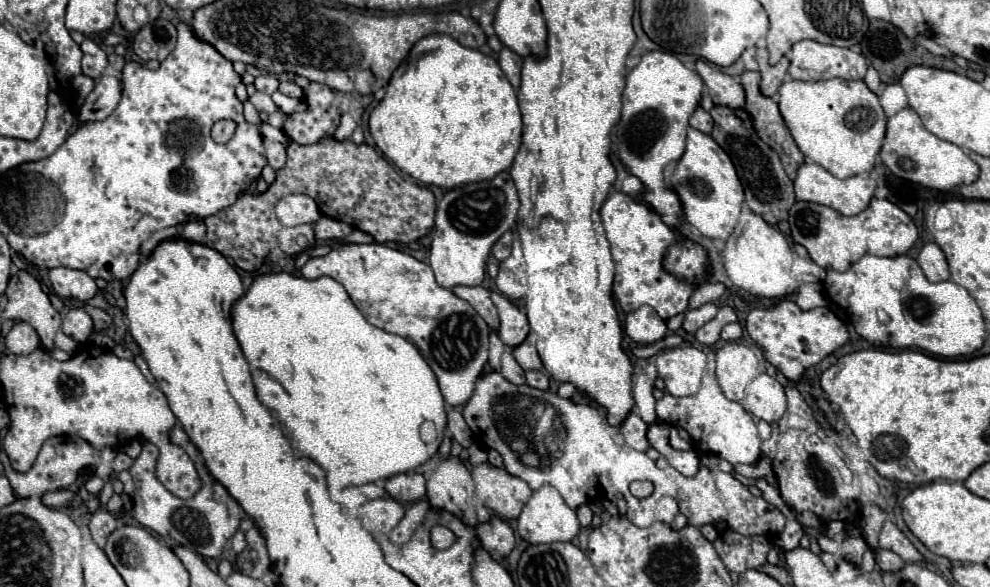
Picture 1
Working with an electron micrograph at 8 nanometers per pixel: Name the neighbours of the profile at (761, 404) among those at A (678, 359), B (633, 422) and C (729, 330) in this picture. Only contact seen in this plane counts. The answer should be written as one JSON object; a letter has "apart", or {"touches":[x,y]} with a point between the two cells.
{"A":"apart","B":"apart","C":"apart"}

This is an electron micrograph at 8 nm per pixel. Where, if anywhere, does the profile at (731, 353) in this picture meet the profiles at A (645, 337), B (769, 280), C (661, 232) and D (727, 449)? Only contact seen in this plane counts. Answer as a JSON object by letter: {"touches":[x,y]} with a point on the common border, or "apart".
{"A":"apart","B":"apart","C":"apart","D":{"touches":[727,396]}}

